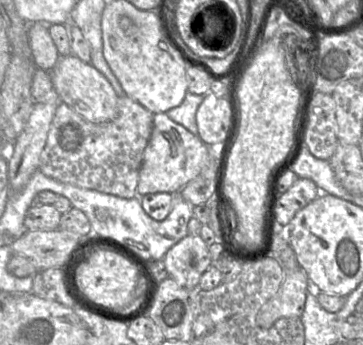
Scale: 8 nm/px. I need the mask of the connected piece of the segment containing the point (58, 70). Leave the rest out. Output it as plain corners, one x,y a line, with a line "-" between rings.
73,54
61,56
50,75
60,103
68,105
87,121
101,124
117,115
118,95
106,77
90,63

